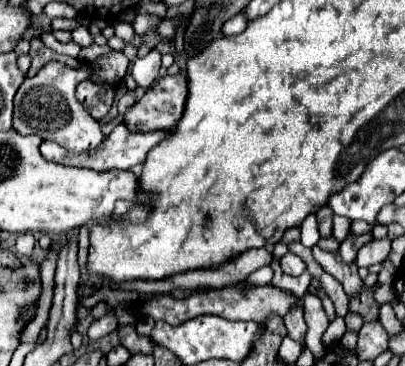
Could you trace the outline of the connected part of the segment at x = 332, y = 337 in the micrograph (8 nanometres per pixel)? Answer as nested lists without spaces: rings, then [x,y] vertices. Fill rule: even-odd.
[[[336,315],[336,319],[330,321],[330,327],[328,327],[326,333],[322,335],[322,343],[324,343],[326,347],[334,347],[334,345],[342,339],[342,335],[344,335],[345,331],[346,324],[344,319]]]

